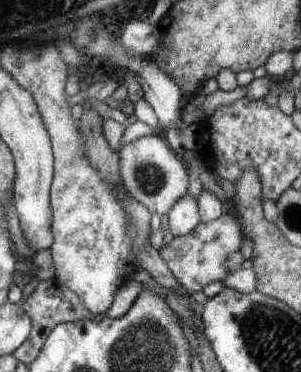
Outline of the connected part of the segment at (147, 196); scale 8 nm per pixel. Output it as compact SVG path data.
M157 134L126 143L117 151L117 155L120 161L119 173L124 187L128 189L128 194L144 205L150 213L158 214L160 217L168 215L172 205L184 195L188 195L188 171L184 167L184 161L164 143L164 139L157 137Z

